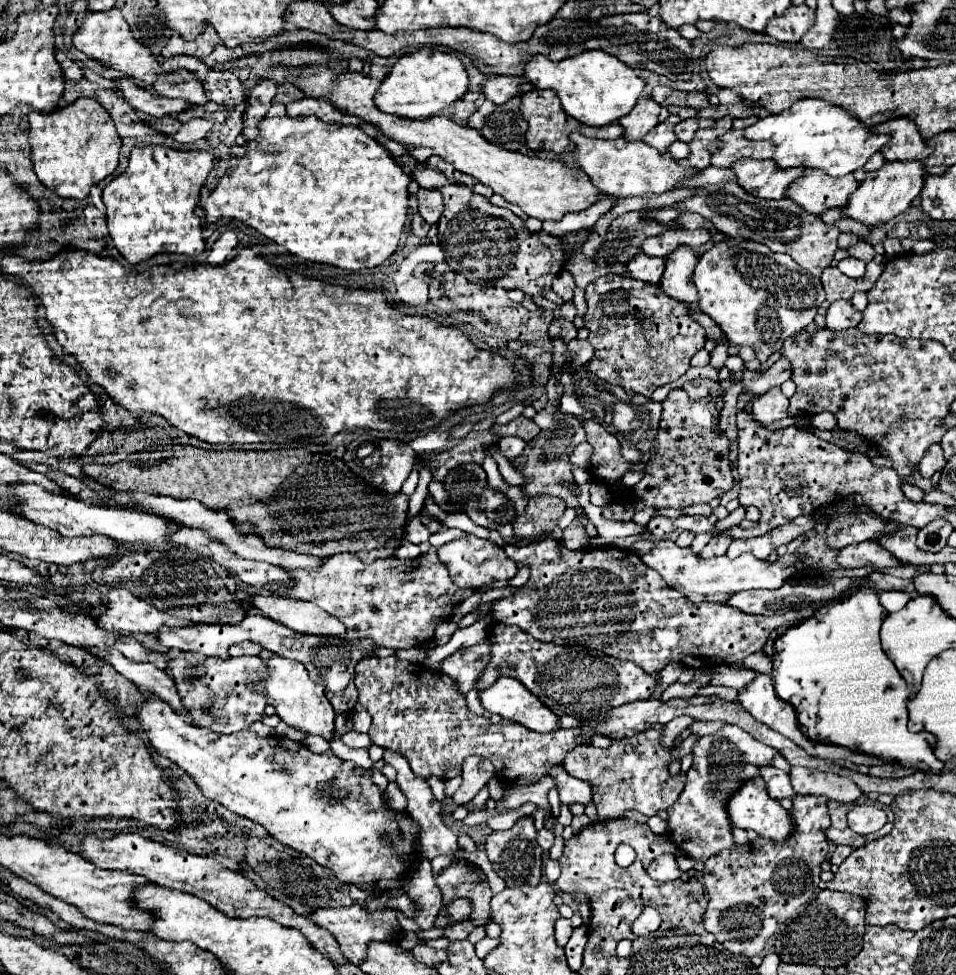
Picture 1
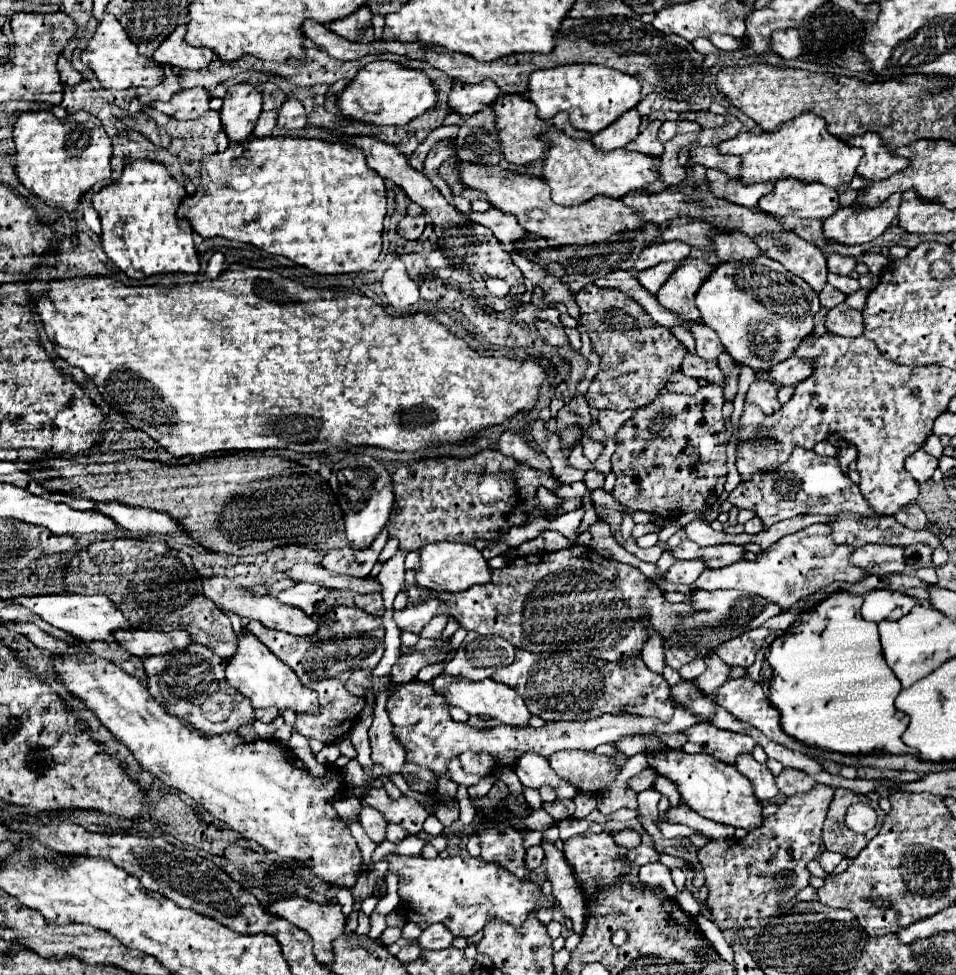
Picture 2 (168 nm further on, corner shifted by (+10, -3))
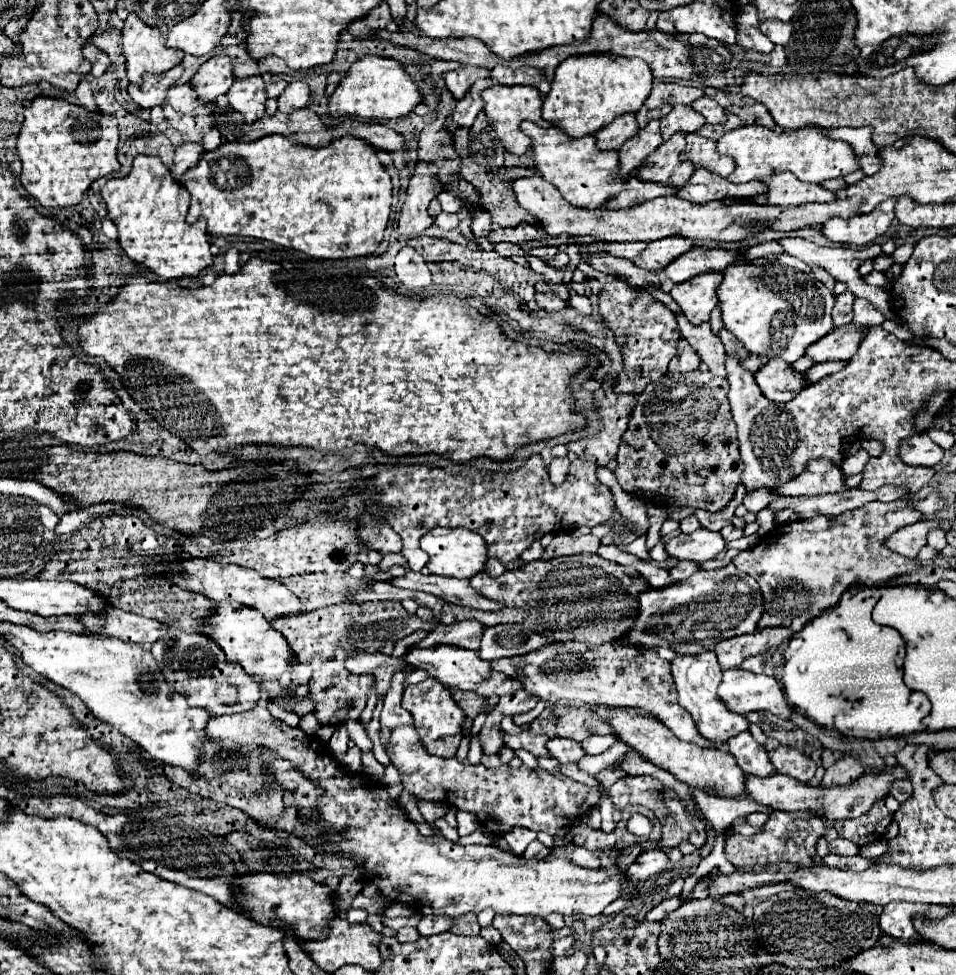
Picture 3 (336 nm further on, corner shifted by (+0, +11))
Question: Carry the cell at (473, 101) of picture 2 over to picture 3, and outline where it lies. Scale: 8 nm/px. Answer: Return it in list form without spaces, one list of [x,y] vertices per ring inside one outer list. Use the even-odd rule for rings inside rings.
[[[459,66],[457,70],[449,70],[443,74],[445,86],[453,94],[455,100],[461,100],[465,92],[473,86],[473,82],[479,78],[489,78],[489,72],[477,66]]]

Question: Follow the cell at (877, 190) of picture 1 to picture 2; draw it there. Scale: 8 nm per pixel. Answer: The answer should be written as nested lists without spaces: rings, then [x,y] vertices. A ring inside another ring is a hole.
[[[901,192],[891,194],[875,208],[857,208],[857,200],[839,208],[823,224],[823,234],[839,244],[865,244],[883,234],[897,218],[901,204]]]

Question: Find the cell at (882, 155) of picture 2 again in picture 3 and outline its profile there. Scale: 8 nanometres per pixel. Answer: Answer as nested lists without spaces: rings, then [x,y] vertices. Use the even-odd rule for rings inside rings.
[[[841,128],[841,130],[825,130],[823,132],[831,140],[843,140],[847,142],[855,156],[859,158],[859,168],[863,174],[871,176],[881,168],[881,162],[877,162],[877,146],[871,142],[871,130],[869,128]]]

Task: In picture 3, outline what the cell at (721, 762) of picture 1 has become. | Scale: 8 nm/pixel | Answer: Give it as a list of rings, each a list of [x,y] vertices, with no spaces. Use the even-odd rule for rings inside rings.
[[[703,650],[699,654],[677,654],[671,660],[671,672],[673,672],[673,678],[675,678],[679,702],[697,722],[697,728],[701,730],[701,736],[705,736],[705,738],[709,738],[717,744],[723,744],[733,734],[739,734],[741,730],[749,728],[749,722],[745,720],[745,716],[725,710],[723,702],[717,698],[717,686],[721,682],[723,670],[721,670],[713,650]]]

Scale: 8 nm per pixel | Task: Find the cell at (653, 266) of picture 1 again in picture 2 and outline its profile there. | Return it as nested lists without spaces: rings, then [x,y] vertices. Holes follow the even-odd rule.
[[[657,264],[655,268],[647,268],[643,272],[637,272],[635,278],[643,288],[647,288],[651,294],[655,294],[667,280],[667,276],[677,268],[679,264]]]

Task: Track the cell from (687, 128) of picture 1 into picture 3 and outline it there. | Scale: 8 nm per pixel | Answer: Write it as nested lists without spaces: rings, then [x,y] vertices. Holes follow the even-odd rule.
[[[677,104],[677,106],[673,106],[673,110],[665,118],[661,118],[663,142],[667,142],[675,132],[691,134],[691,132],[699,130],[703,124],[705,124],[705,120],[691,106]]]

